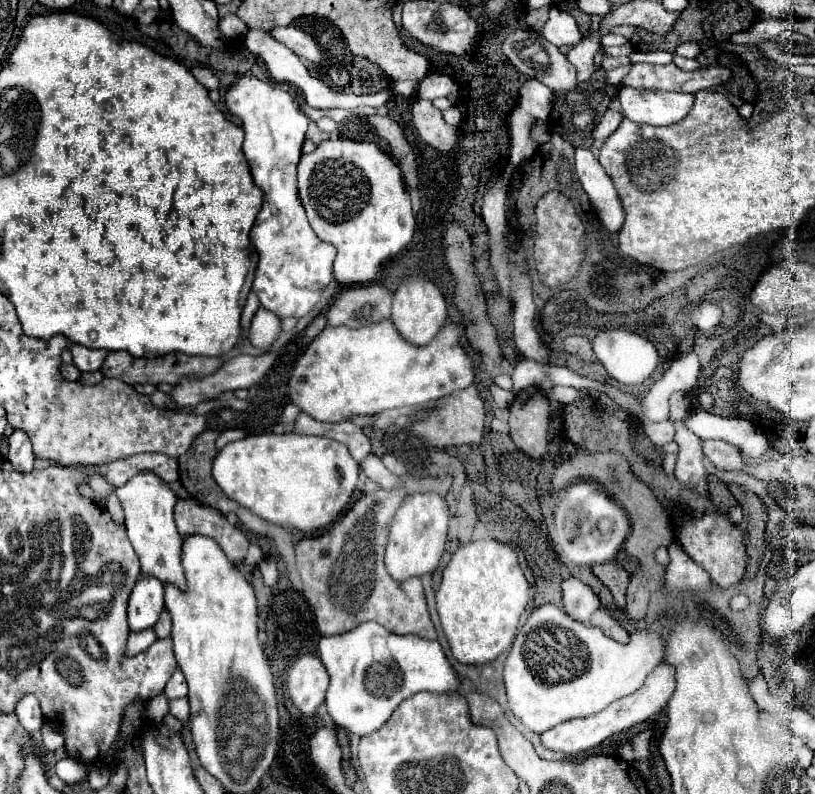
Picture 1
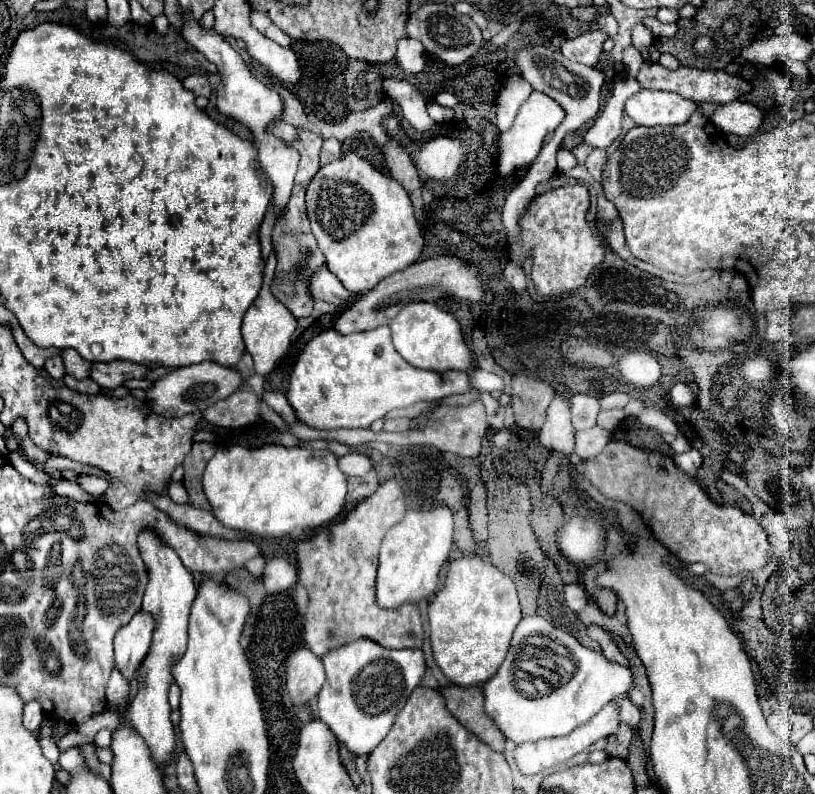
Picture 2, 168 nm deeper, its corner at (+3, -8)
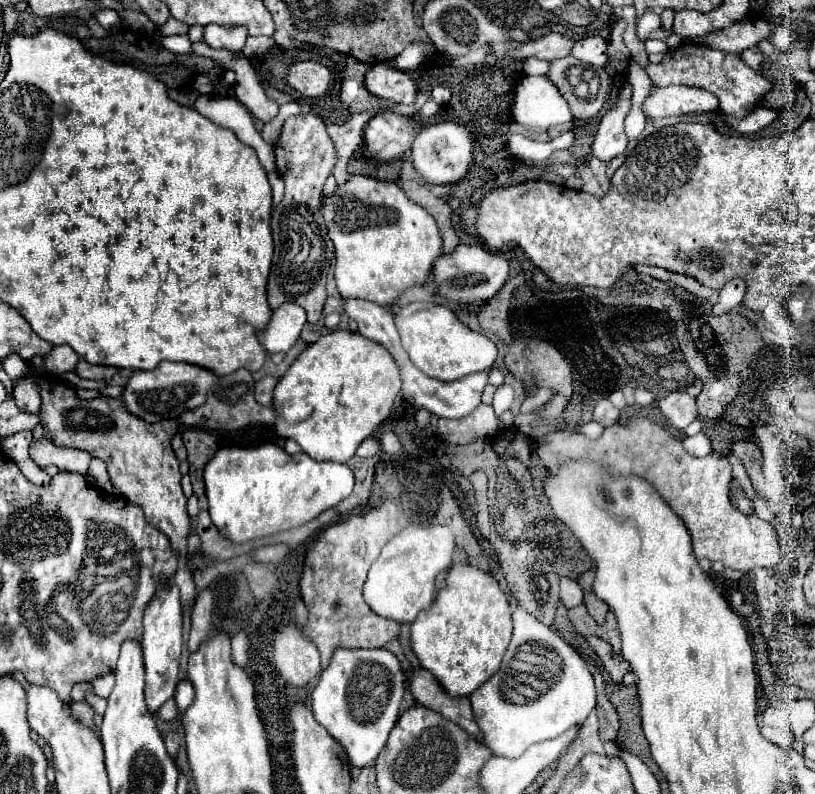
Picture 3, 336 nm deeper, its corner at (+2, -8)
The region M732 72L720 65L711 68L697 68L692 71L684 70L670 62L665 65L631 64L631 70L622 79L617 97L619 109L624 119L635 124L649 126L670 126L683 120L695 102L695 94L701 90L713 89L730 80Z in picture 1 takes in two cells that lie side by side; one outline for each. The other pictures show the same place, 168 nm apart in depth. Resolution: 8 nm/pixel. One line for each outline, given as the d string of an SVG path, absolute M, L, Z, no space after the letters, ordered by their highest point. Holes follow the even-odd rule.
M670 62L665 65L631 64L631 70L622 79L620 86L638 89L661 89L673 92L697 94L705 89L713 89L730 80L732 72L720 65L711 68L684 70Z
M619 86L617 97L624 119L657 127L680 122L695 102L695 95L689 93L628 86Z

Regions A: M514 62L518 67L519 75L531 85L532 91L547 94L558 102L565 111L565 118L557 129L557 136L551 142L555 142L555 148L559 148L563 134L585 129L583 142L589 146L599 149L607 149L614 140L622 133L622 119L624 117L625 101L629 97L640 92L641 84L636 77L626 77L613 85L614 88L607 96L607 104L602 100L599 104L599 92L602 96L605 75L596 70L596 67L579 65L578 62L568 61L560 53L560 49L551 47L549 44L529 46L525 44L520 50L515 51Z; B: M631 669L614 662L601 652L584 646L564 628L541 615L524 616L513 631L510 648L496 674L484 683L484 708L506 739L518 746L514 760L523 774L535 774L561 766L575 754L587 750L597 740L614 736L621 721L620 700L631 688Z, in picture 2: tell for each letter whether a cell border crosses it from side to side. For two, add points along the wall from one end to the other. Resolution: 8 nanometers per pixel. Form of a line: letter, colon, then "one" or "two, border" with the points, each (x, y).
A: two, border (602, 104), (597, 115), (584, 128)
B: two, border (619, 700), (610, 701), (588, 722), (565, 735), (526, 741), (518, 745)

